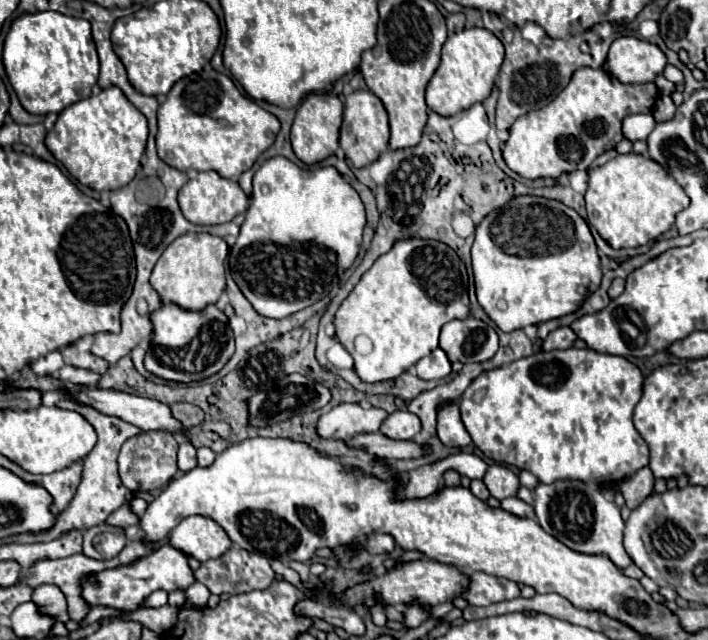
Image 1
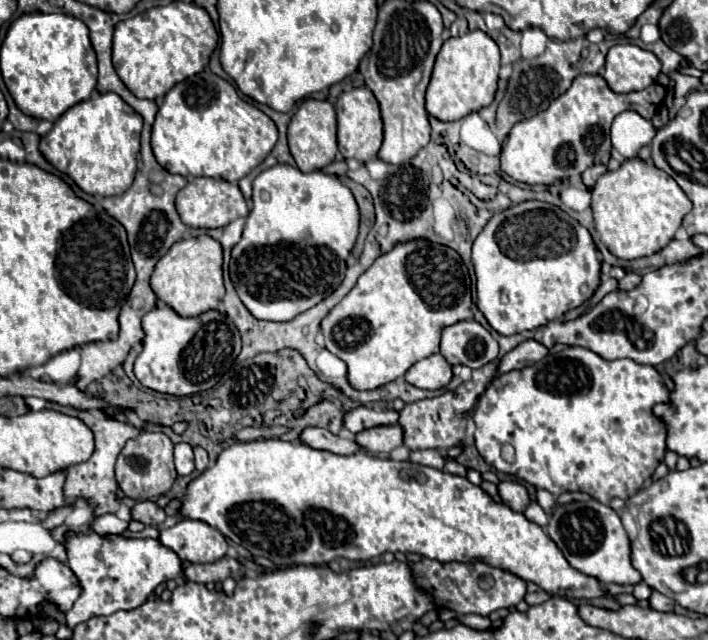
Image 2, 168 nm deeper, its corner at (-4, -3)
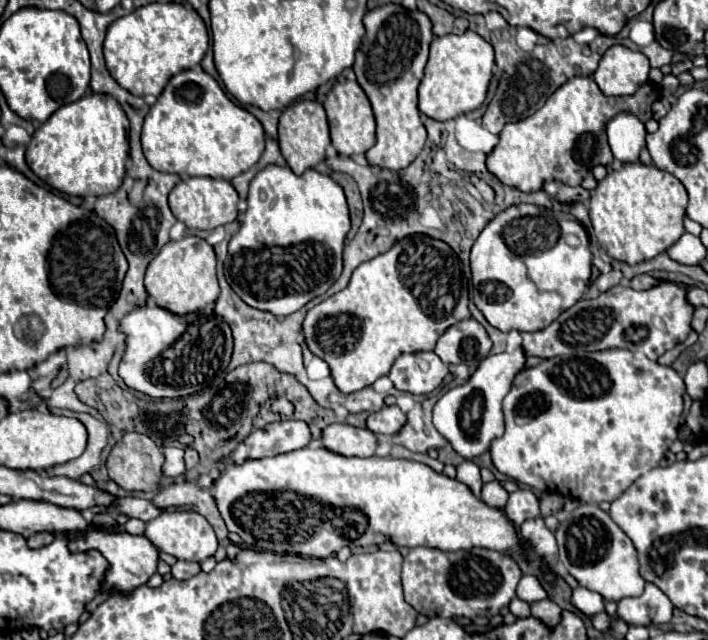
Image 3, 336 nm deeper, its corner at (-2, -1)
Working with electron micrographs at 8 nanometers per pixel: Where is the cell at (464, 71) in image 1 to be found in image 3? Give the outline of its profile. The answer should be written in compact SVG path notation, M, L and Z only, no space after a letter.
M472 30L464 34L446 34L430 42L430 56L424 68L424 78L418 88L418 110L432 120L446 122L466 112L476 110L484 98L492 78L494 50Z

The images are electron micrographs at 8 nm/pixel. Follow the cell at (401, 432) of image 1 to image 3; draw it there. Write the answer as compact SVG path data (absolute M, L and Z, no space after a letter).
M330 424L322 430L320 440L326 450L340 456L372 456L378 440L368 428L354 428L348 424Z

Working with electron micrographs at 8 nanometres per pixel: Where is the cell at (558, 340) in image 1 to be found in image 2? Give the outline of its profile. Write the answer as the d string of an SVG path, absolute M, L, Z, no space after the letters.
M526 340L522 344L518 344L512 352L508 352L502 362L500 362L500 374L502 372L510 372L514 368L526 368L542 358L546 358L550 354L550 350L544 344L538 344L536 340Z

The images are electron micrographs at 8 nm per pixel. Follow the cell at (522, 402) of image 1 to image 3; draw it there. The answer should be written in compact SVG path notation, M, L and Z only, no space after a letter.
M600 350L600 352L588 352L588 354L574 354L574 356L556 356L542 360L538 366L530 370L522 370L516 374L512 382L512 390L504 396L504 418L506 418L506 432L502 438L496 438L490 446L490 454L494 460L494 466L514 478L516 482L524 486L532 486L546 492L558 492L562 496L572 496L586 504L600 504L600 502L612 502L616 500L628 486L636 482L642 474L646 474L650 468L658 466L664 452L670 448L670 444L678 438L678 424L684 410L684 380L672 366L662 366L650 358L646 358L640 352L630 350Z

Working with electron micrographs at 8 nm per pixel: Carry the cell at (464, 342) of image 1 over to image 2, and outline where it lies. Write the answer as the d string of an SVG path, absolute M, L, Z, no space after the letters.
M464 320L456 322L448 328L442 330L442 342L440 342L440 354L454 366L454 364L464 364L470 368L482 368L488 362L498 358L498 342L494 336L476 320Z

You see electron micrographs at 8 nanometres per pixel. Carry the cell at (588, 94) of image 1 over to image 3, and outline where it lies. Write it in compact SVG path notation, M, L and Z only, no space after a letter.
M574 76L560 86L546 104L526 120L506 124L500 132L500 142L486 158L486 168L502 184L520 192L536 192L546 180L560 180L578 186L580 172L612 162L606 140L606 124L620 112L636 116L642 124L652 118L650 106L660 98L656 86L642 86L632 96L604 96L588 76Z

